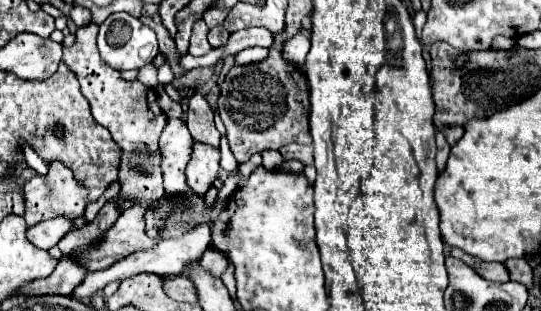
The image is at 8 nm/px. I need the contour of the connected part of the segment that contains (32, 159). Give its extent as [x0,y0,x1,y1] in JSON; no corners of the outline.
[18,138,48,175]

